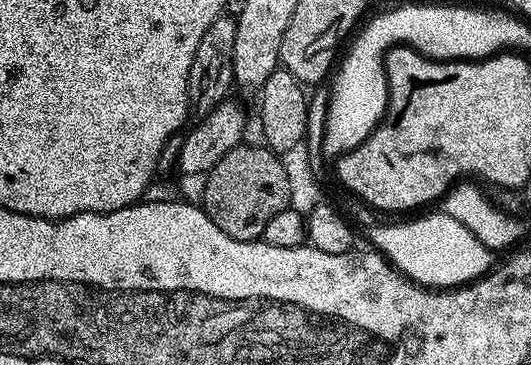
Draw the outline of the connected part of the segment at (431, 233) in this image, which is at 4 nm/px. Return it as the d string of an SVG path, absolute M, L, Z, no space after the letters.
M438 211L392 225L384 233L374 234L372 239L373 246L401 274L432 289L452 289L475 282L486 275L495 264L495 256L488 247L482 245L460 222L455 222L453 218L443 216Z

